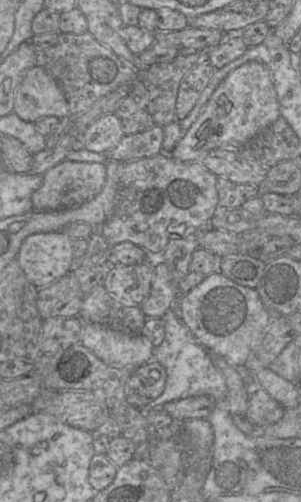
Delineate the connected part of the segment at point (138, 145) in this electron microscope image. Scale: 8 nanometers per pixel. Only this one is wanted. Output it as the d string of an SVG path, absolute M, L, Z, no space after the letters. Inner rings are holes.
M155 125L144 132L124 135L120 143L110 151L107 158L118 162L148 158L162 153L163 128Z

